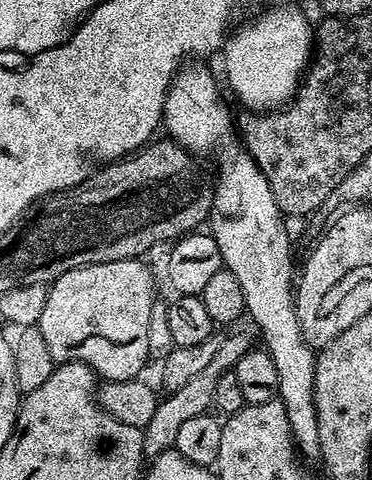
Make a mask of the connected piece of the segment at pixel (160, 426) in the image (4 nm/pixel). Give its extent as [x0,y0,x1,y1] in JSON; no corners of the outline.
[142,334,253,459]

